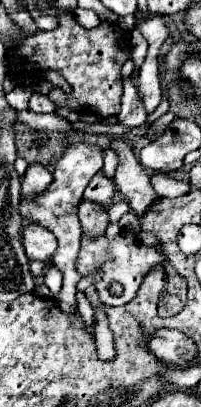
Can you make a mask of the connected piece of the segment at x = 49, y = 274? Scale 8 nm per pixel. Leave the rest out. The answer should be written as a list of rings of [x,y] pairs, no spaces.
[[[50,265],[44,273],[44,285],[52,291],[52,295],[56,295],[62,289],[62,273],[54,265]]]

